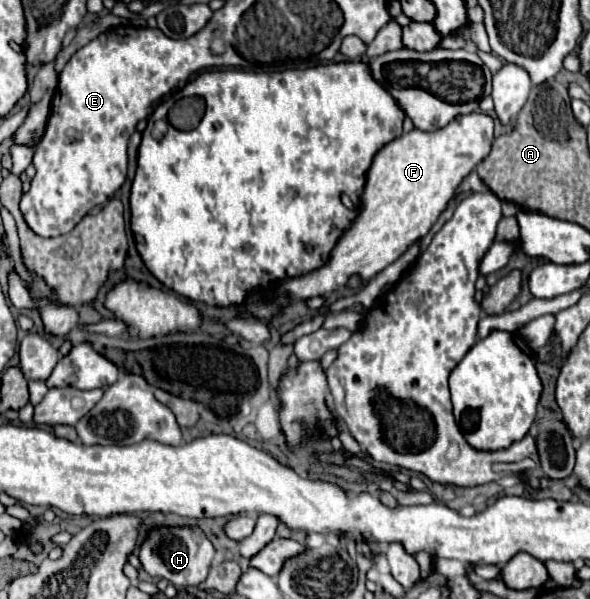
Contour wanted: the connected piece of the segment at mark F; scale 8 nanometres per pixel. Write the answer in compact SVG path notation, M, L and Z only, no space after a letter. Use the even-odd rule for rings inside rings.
M467 113L467 115L457 115L443 129L429 131L429 133L421 131L421 129L413 129L413 131L403 133L401 137L393 139L373 159L373 165L367 173L367 185L365 185L365 193L363 193L363 201L361 201L357 221L353 223L353 227L349 231L345 231L341 235L339 243L335 245L335 249L331 253L331 261L327 265L323 265L321 269L307 273L305 277L281 281L271 291L273 293L271 301L263 301L259 295L251 295L249 303L243 309L255 313L261 321L265 321L265 319L271 319L275 315L279 305L289 303L289 297L293 301L303 301L303 299L309 299L309 297L327 295L327 293L335 291L339 285L345 285L349 275L353 275L353 273L357 273L363 281L369 281L371 277L375 277L379 271L383 271L395 259L399 259L413 243L419 243L429 233L429 229L435 225L439 215L447 209L449 201L455 197L455 191L459 189L461 181L489 155L491 143L495 139L493 129L495 129L495 121L489 115Z

